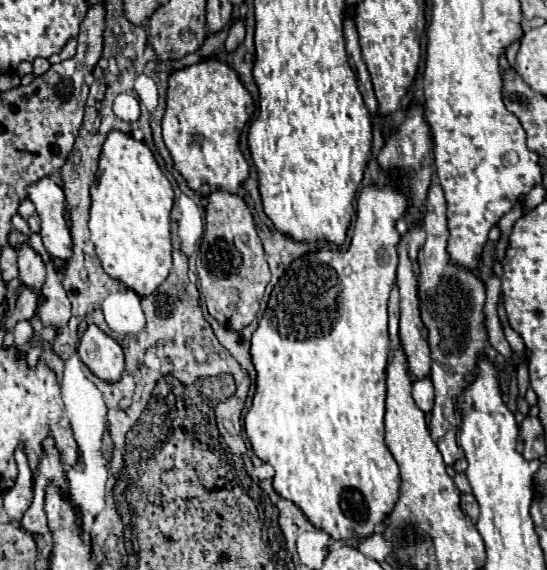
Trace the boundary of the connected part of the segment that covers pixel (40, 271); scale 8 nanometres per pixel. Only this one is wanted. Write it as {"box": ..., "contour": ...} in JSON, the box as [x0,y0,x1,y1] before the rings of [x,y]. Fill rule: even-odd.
{"box":[18,243,46,293],"contour":[[[24,243],[18,249],[18,269],[20,269],[20,283],[22,287],[30,287],[36,293],[42,291],[42,285],[46,281],[46,265],[42,261],[42,257],[28,245]]]}

